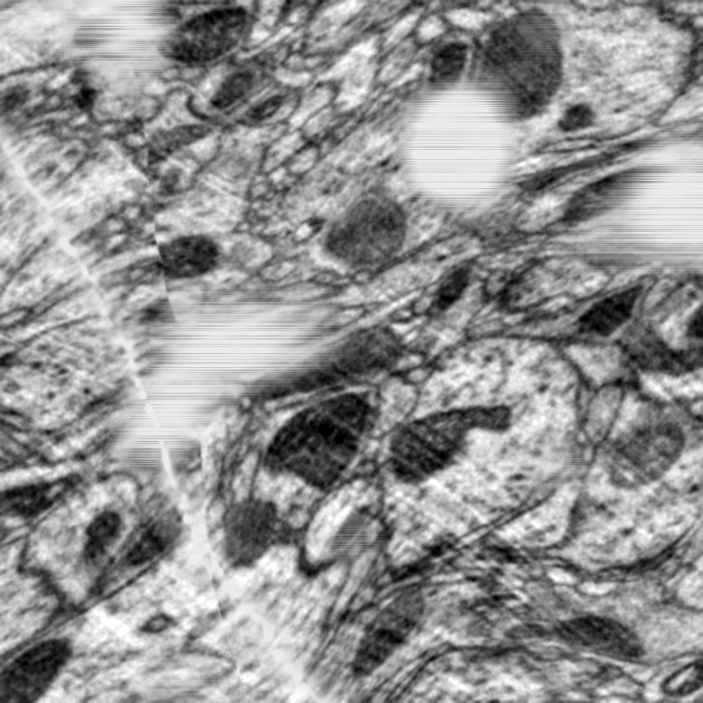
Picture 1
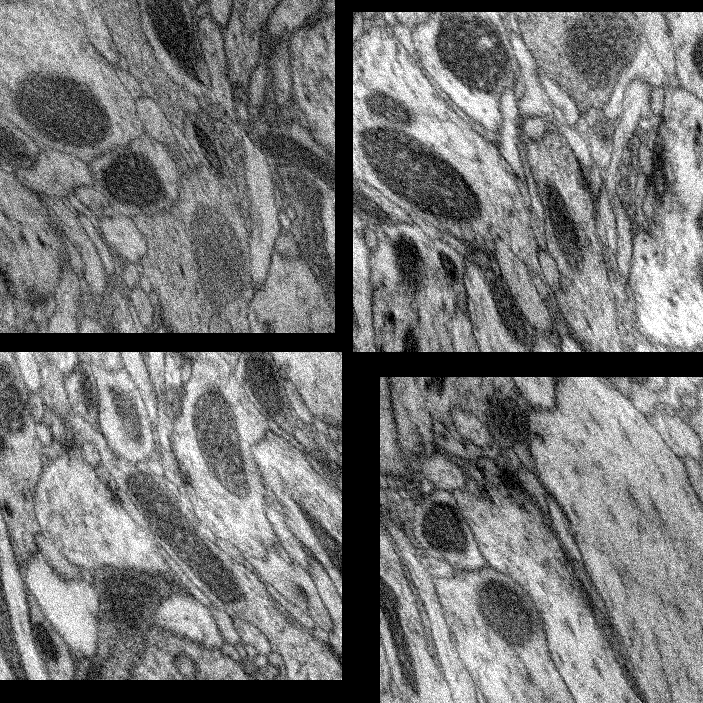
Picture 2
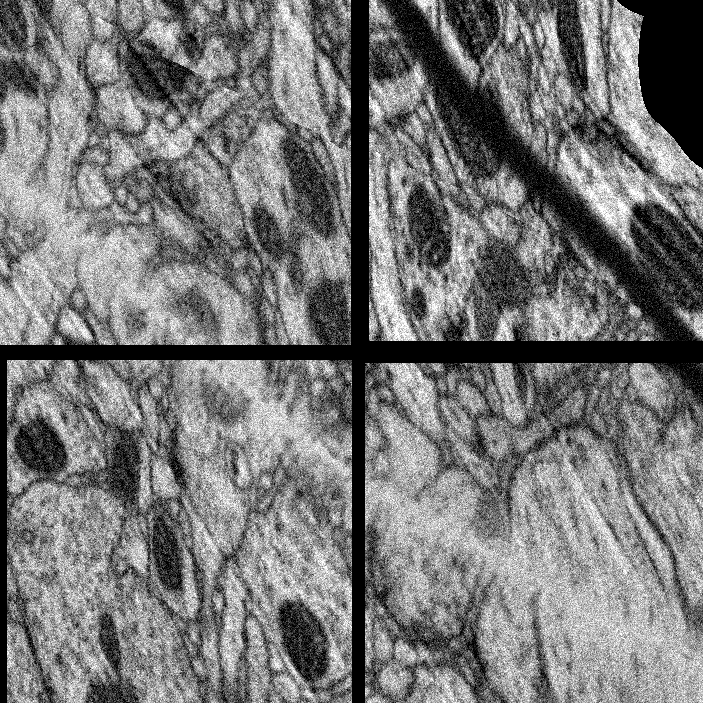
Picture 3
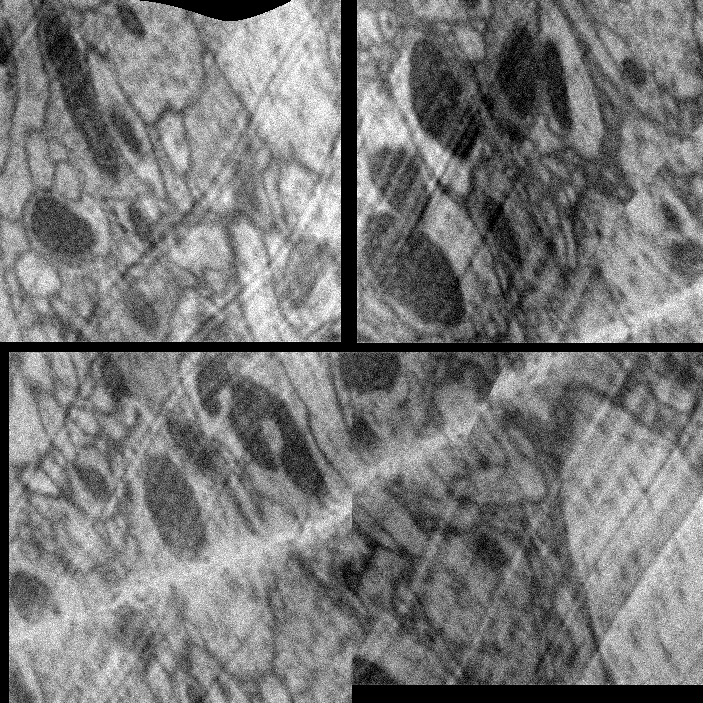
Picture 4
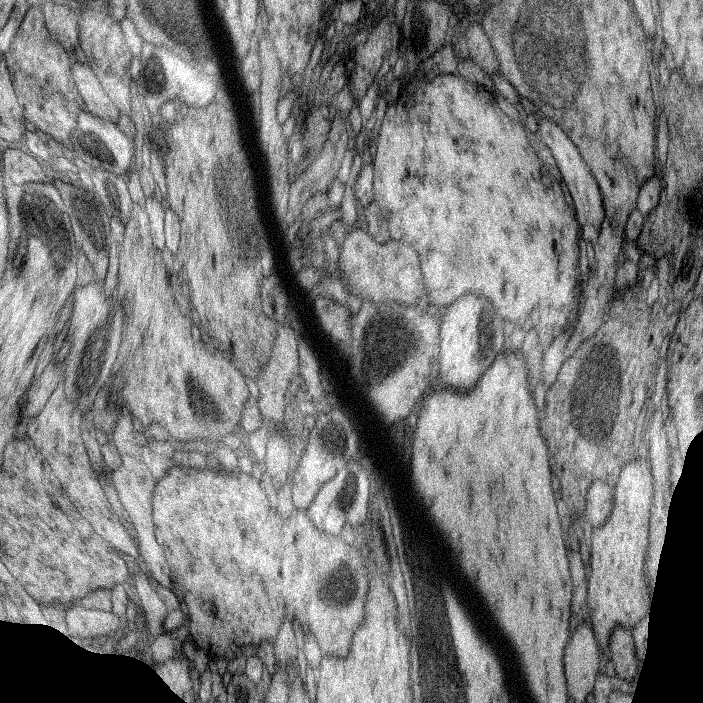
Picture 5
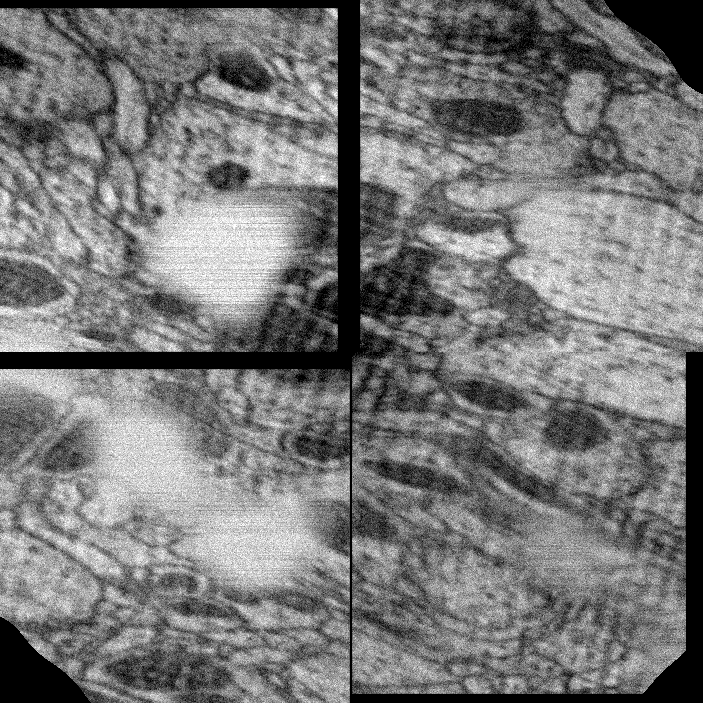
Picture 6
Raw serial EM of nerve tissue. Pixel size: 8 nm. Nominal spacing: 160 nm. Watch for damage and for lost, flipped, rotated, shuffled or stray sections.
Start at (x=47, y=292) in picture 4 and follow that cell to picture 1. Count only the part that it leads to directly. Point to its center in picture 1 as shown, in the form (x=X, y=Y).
(x=354, y=67)

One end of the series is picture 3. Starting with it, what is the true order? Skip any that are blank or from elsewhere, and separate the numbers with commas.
3, 4, 2, 6, 1, 5

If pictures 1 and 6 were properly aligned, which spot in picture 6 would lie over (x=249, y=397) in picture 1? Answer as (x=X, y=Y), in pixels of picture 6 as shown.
(x=432, y=351)

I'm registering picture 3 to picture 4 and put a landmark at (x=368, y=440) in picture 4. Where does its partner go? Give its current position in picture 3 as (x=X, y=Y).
(x=425, y=327)

